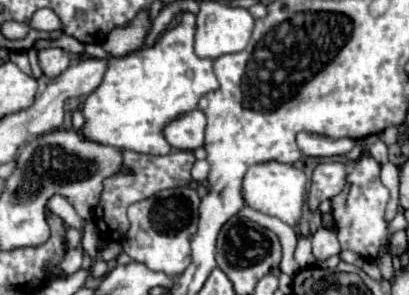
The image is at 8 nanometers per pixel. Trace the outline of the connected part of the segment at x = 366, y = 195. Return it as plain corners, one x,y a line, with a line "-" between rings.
362,152
360,160
354,164
352,172
346,176
346,190
340,196
332,198
332,214
336,220
336,232
340,246
352,250
366,260
376,258
380,244
386,240
390,226
384,220
386,204
390,200
388,188
380,182
380,164
372,154

